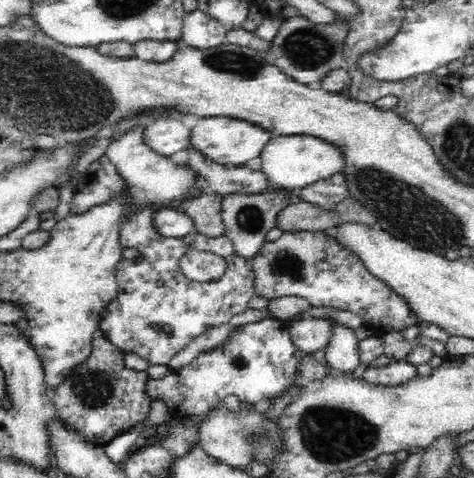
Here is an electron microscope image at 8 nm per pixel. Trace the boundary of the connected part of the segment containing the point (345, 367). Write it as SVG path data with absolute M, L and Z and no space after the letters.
M325 315L324 319L335 324L333 338L324 349L328 365L342 373L354 372L362 363L359 357L359 340L356 338L355 331L336 322L331 316Z

